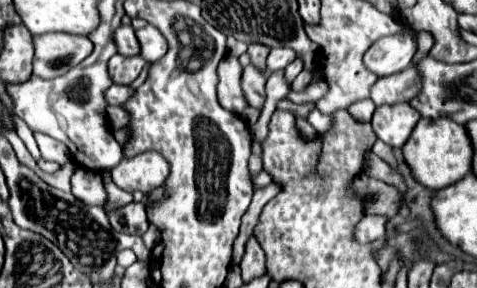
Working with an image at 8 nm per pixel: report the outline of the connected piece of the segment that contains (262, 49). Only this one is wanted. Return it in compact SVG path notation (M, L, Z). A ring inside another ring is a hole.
M251 43L249 49L247 49L247 53L251 57L251 63L255 67L259 67L261 71L265 71L265 55L269 53L269 49L265 45L261 45L261 43Z

